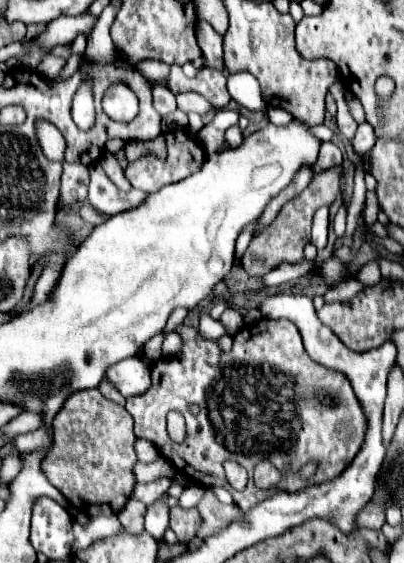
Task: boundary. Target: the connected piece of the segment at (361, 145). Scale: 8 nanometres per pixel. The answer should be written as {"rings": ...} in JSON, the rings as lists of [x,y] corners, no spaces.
{"rings":[[[368,121],[360,123],[356,131],[356,137],[352,139],[352,145],[354,145],[356,153],[362,157],[368,149],[372,149],[372,147],[374,147],[374,143],[376,143],[376,133],[374,133],[374,127],[372,127]]]}

